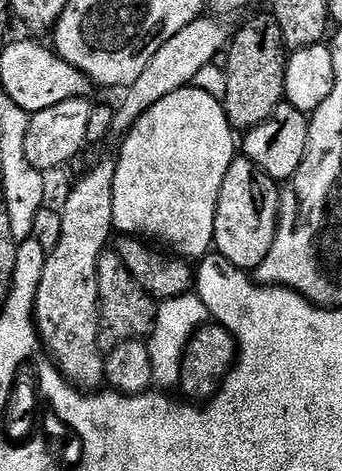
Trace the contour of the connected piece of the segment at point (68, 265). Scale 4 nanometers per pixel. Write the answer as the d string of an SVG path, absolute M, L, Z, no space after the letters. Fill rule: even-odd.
M115 160L100 161L72 190L68 193L64 205L60 209L62 215L62 235L58 239L58 247L48 253L42 271L42 279L38 283L36 311L34 320L36 332L43 348L48 348L51 360L69 385L75 385L81 391L96 391L105 384L105 354L98 343L100 334L100 296L98 295L98 259L109 248L108 236L113 236L112 220L114 219L114 171Z

